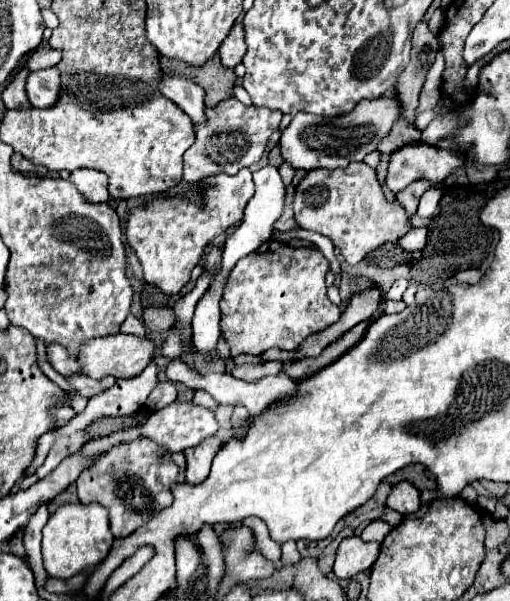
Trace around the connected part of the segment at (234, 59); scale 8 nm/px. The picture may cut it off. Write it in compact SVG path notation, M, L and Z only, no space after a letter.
M235 22L231 32L227 34L227 38L221 42L219 46L219 58L221 58L221 64L225 68L235 68L243 54L245 54L245 38L243 38L243 26L241 22Z

